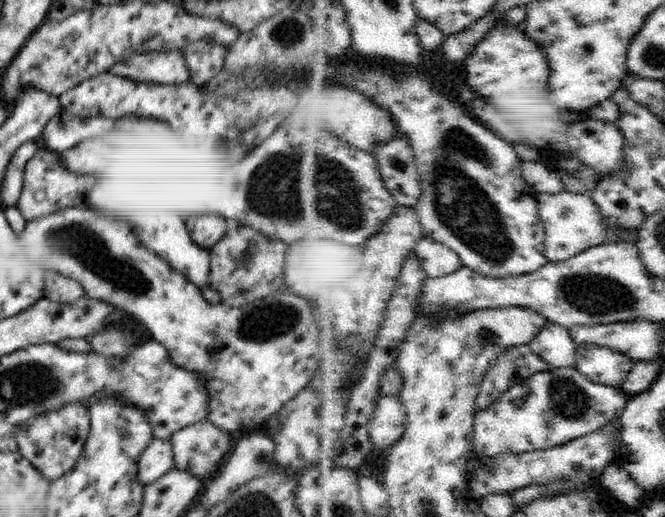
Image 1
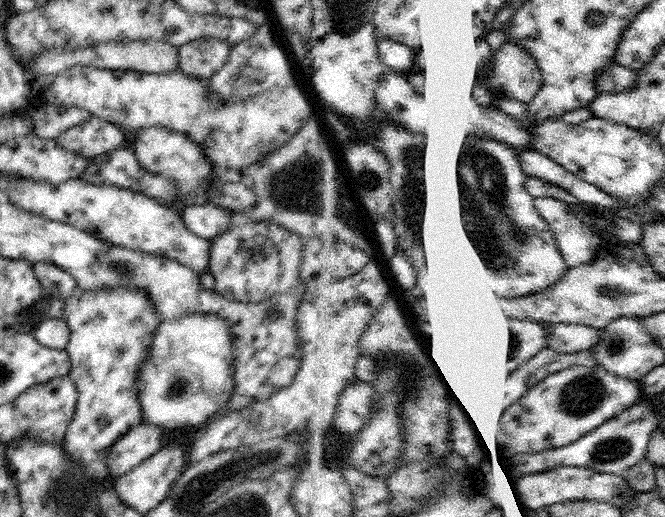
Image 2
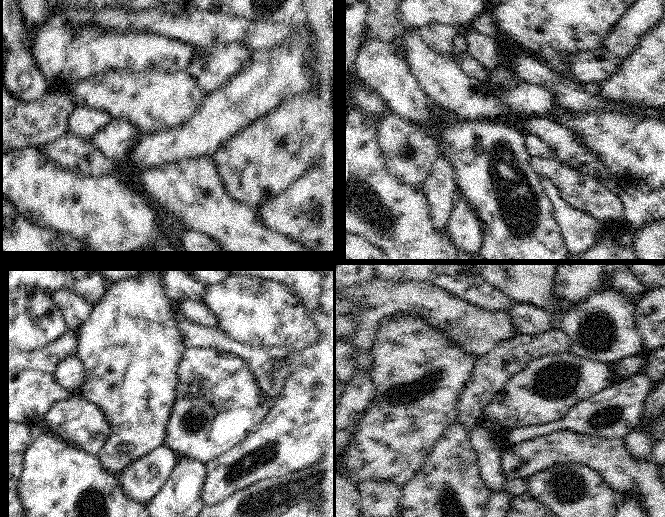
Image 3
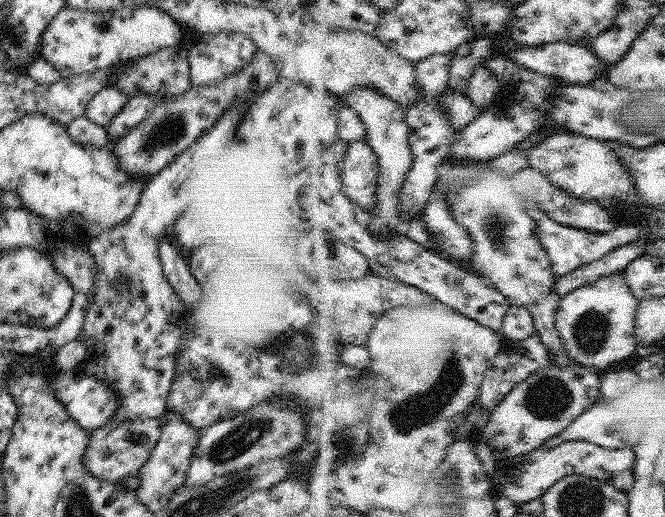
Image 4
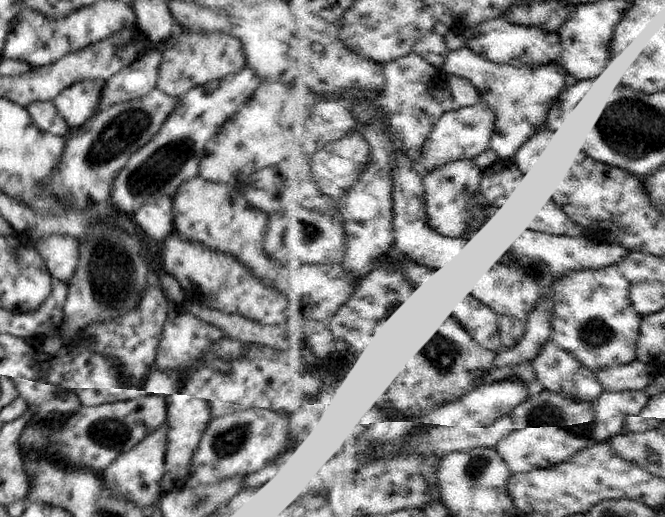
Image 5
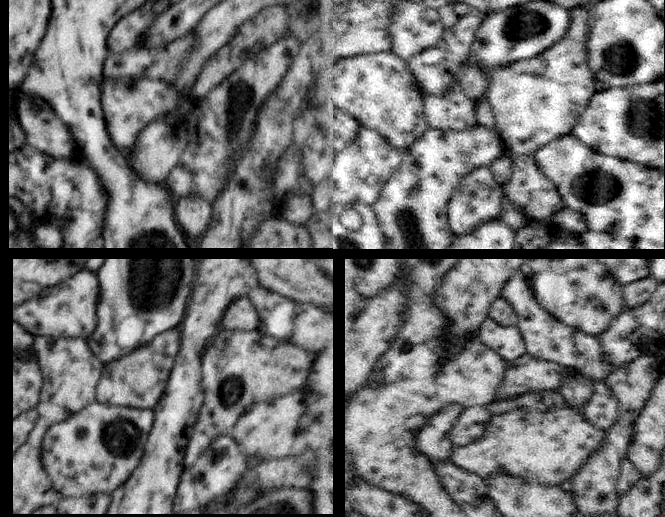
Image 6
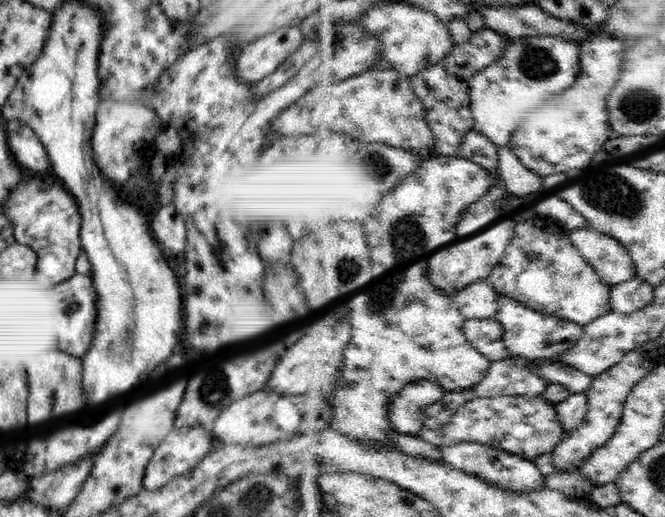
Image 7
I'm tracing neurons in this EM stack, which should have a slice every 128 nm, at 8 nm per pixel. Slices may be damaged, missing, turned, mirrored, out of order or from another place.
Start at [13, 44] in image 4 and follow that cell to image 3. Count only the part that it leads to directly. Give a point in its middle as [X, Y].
[33, 6]

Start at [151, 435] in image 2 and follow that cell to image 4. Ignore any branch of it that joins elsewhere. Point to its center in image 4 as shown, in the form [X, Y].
[114, 452]

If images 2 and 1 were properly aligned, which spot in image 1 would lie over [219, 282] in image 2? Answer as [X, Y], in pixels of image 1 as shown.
[212, 294]

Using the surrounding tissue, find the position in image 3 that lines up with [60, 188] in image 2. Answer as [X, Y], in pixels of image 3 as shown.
[74, 194]

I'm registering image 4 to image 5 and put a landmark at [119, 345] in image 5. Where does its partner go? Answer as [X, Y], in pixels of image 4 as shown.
[138, 359]

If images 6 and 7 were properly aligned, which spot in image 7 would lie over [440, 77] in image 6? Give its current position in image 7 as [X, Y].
[455, 101]

